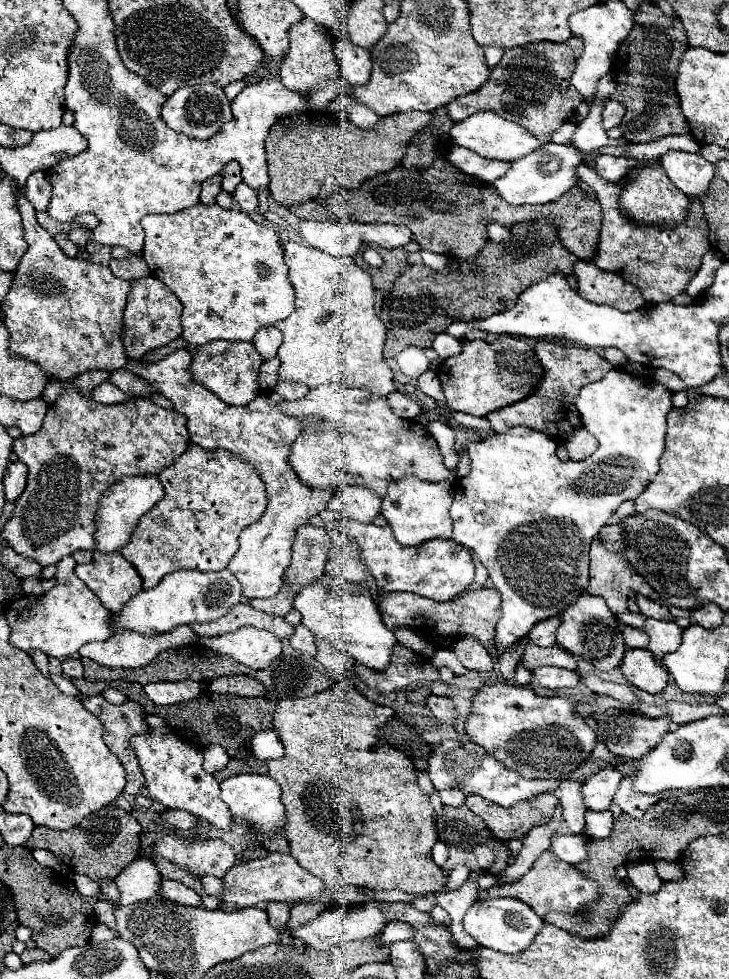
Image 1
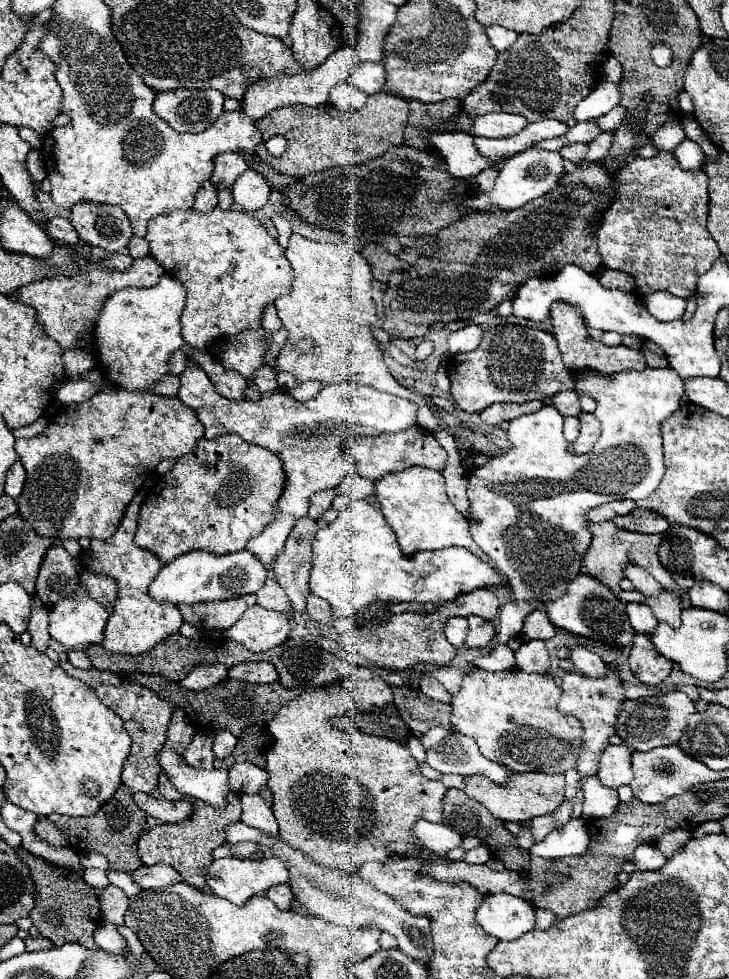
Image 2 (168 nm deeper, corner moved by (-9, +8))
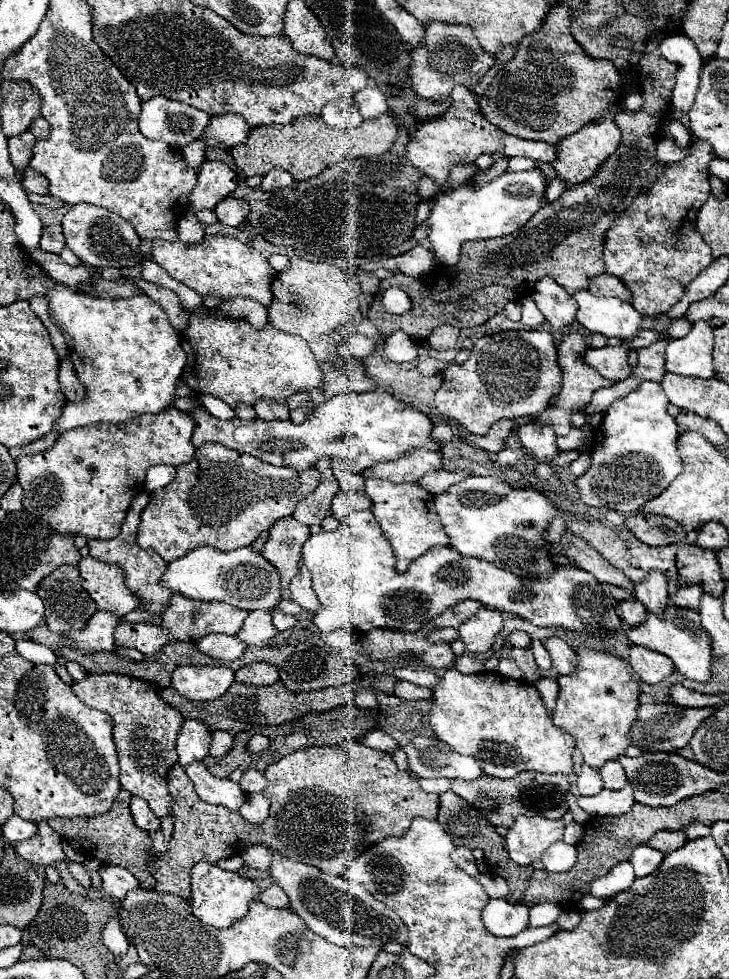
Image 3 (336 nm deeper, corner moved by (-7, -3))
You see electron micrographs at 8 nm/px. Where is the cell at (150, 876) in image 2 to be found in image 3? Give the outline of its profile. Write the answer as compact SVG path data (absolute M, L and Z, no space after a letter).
M101 866L99 874L103 878L103 892L97 892L97 890L91 888L91 892L87 894L87 898L99 900L105 894L111 894L111 896L117 896L117 898L123 900L125 894L129 894L131 890L139 888L137 878L129 870L125 870L121 866Z

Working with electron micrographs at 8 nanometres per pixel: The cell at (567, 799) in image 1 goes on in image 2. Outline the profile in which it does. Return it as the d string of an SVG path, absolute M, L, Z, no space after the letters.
M607 665L607 673L605 677L593 679L587 675L581 675L577 671L569 671L563 675L563 695L559 699L559 713L563 715L573 715L581 721L583 725L583 749L579 753L579 761L577 761L577 769L581 773L581 783L583 783L583 775L595 775L597 773L597 763L601 753L605 751L605 747L609 745L609 737L615 735L615 723L617 723L617 715L625 703L625 687L619 679L619 671L615 665Z

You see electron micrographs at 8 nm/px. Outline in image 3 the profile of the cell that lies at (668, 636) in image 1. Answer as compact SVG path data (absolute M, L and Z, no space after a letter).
M651 572L643 582L635 584L635 596L647 608L647 612L665 618L669 594L667 594L667 582L661 572Z

